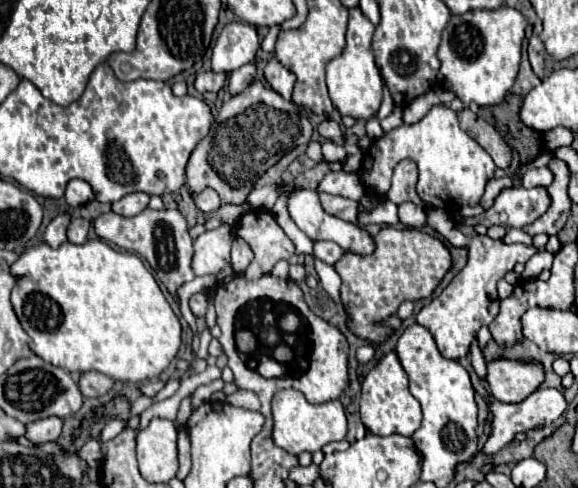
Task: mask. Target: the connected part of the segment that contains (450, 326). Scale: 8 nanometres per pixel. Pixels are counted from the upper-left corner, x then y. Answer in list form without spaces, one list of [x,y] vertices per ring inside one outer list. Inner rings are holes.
[[[426,207],[428,223],[442,235],[448,237],[452,245],[466,245],[468,247],[468,263],[466,267],[452,279],[452,283],[436,297],[430,301],[430,305],[424,305],[416,317],[416,321],[426,327],[440,353],[446,359],[460,359],[468,355],[468,349],[472,341],[476,339],[476,333],[480,327],[490,325],[492,319],[498,315],[498,291],[496,283],[514,269],[516,263],[526,263],[538,249],[534,245],[522,245],[522,243],[504,243],[504,241],[494,241],[488,235],[478,235],[478,237],[464,237],[458,229],[454,229],[452,219],[446,215],[446,209],[440,207]]]

